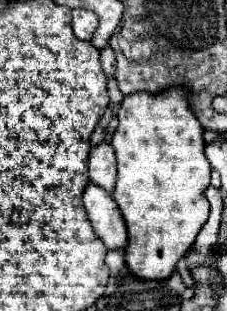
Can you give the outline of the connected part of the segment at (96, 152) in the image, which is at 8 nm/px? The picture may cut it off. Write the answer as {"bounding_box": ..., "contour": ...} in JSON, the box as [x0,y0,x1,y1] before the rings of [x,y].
{"bounding_box":[89,141,117,193],"contour":[[[103,141],[95,149],[91,149],[89,155],[89,179],[103,187],[107,193],[113,191],[115,179],[117,179],[117,167],[115,167],[115,153],[113,147]]]}

